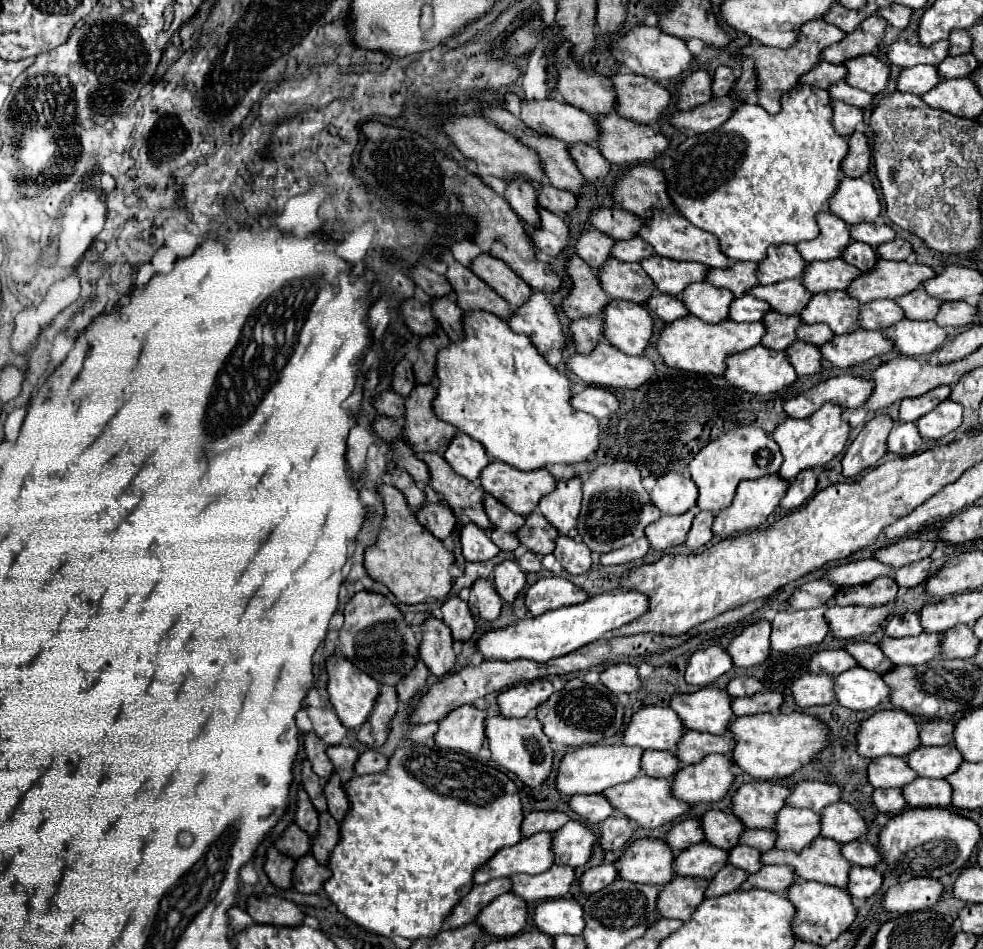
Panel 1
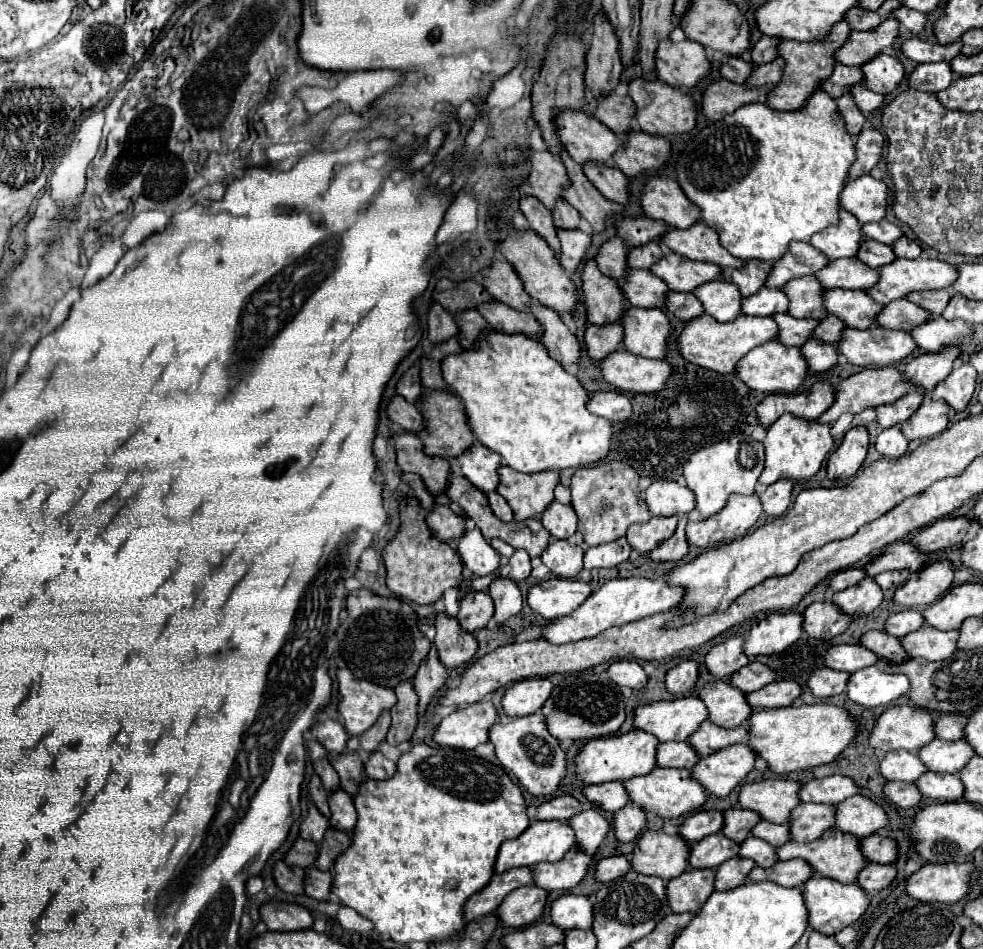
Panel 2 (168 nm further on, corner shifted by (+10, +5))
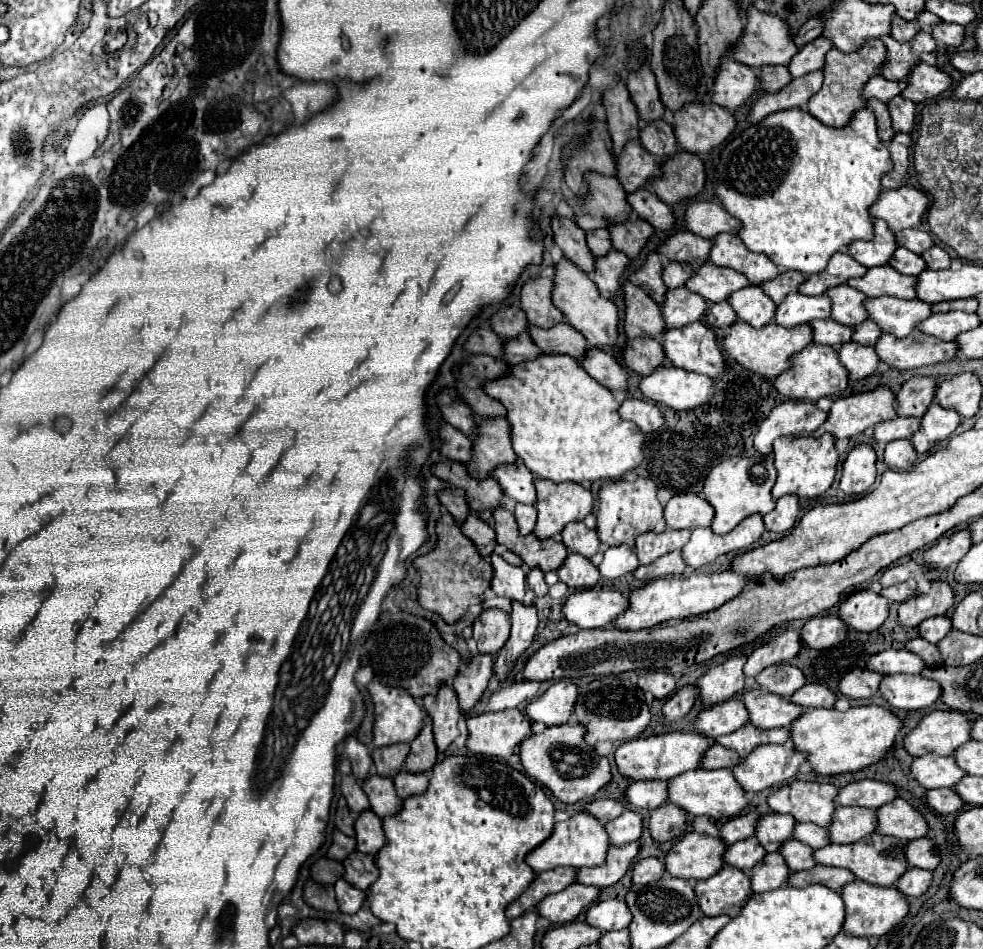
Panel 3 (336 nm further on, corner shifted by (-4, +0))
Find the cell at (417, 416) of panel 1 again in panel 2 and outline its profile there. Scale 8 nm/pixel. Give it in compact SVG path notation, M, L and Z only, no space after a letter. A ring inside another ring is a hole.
M425 390L423 400L421 400L421 414L425 418L427 430L425 430L425 454L429 456L449 456L457 458L465 454L473 444L477 444L477 438L473 438L473 432L469 430L467 414L465 414L465 404L461 398L457 398L453 392L441 392L441 390Z

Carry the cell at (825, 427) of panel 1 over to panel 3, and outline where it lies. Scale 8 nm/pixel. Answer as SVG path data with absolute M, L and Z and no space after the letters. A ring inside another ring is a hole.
M825 433L821 437L779 437L773 443L777 483L773 487L773 499L783 495L799 495L799 497L819 497L825 493L837 473L839 453L835 449L835 437Z

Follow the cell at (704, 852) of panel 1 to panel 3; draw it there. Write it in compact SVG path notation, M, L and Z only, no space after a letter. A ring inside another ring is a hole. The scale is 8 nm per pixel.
M749 837L749 839L733 843L725 849L723 865L749 871L751 867L755 867L755 863L759 863L763 859L765 853L767 851L763 851L763 847L759 847L759 841L755 837Z

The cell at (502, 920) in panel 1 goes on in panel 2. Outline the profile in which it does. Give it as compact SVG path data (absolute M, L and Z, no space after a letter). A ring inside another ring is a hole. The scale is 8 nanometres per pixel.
M523 886L521 890L513 890L513 894L505 898L497 914L503 924L523 928L543 916L547 898L549 898L547 890L537 886Z

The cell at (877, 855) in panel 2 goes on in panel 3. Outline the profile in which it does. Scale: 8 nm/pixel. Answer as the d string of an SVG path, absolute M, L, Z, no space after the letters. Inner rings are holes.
M927 837L921 839L913 839L905 845L905 859L911 867L919 867L919 869L929 869L933 871L939 865L939 857L933 851L933 841Z

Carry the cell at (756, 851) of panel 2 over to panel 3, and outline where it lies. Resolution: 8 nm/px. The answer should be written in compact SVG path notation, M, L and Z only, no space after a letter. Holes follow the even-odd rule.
M789 839L789 841L781 843L781 847L779 847L779 855L783 855L783 859L785 859L791 873L815 867L815 861L813 861L811 853L813 853L811 847L803 845L795 839Z

